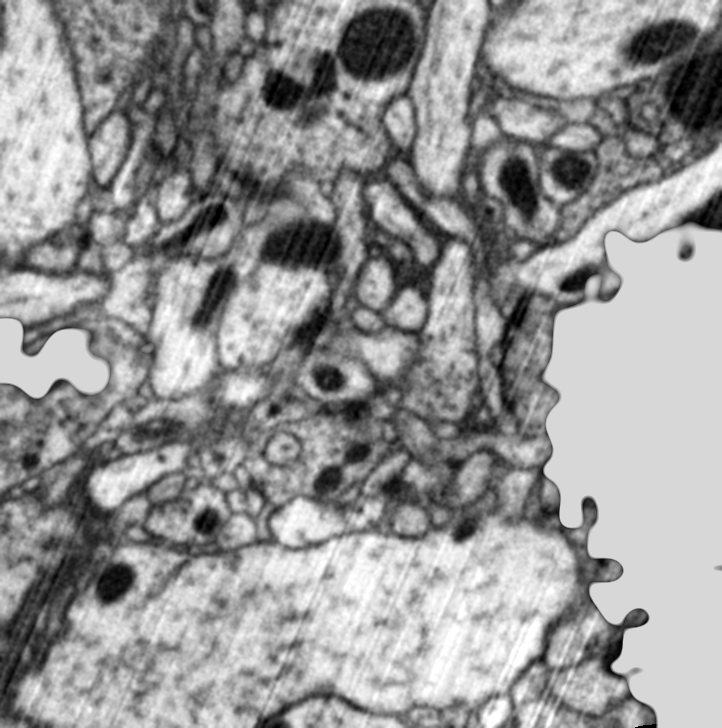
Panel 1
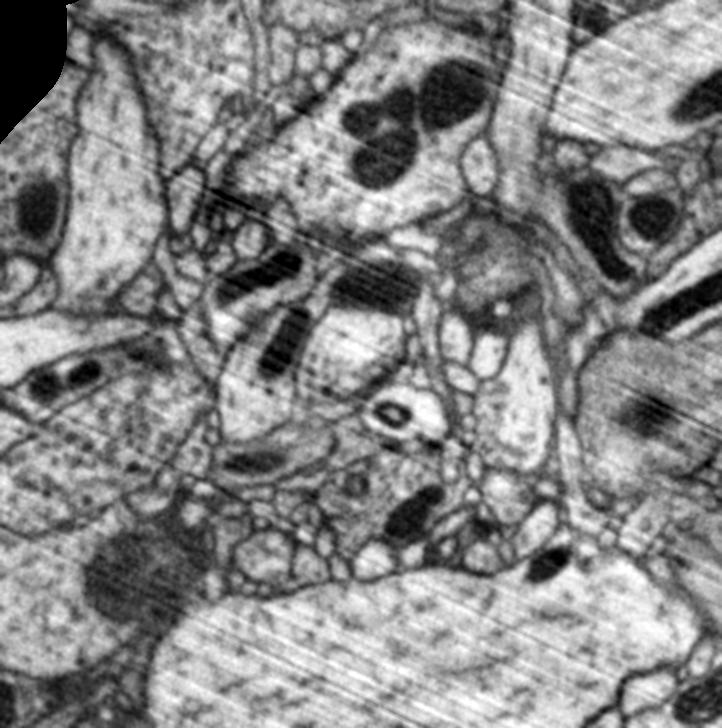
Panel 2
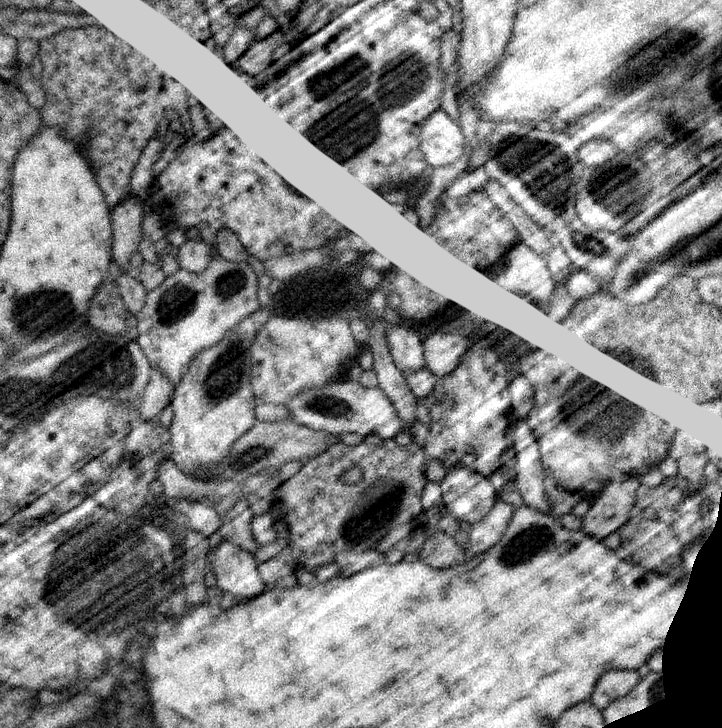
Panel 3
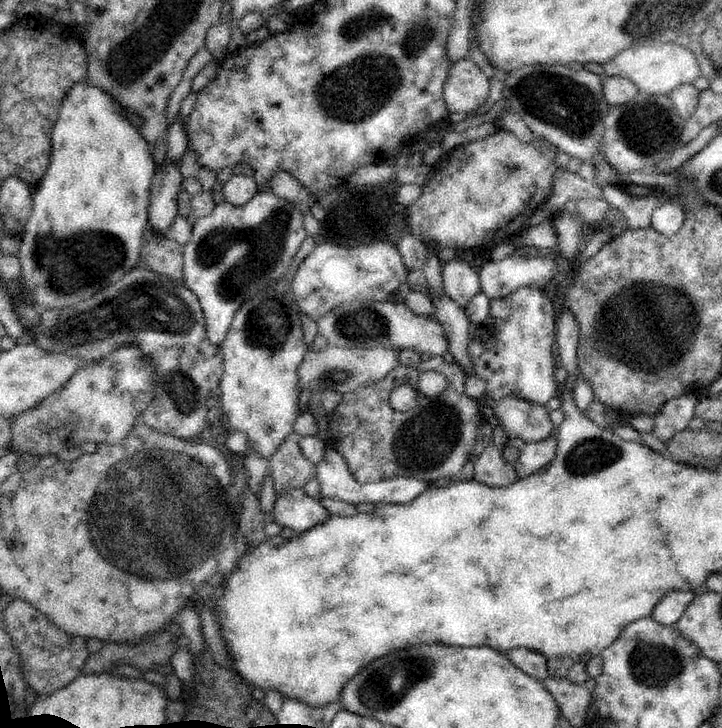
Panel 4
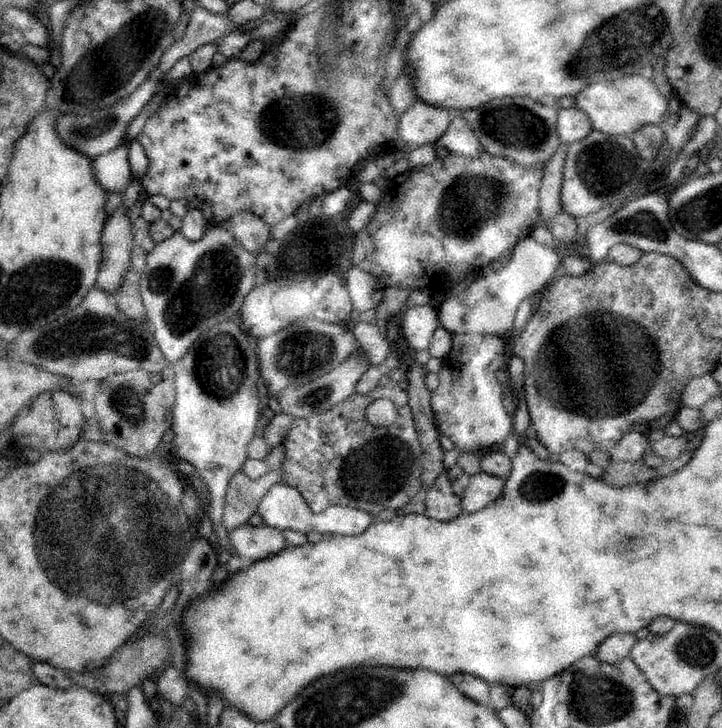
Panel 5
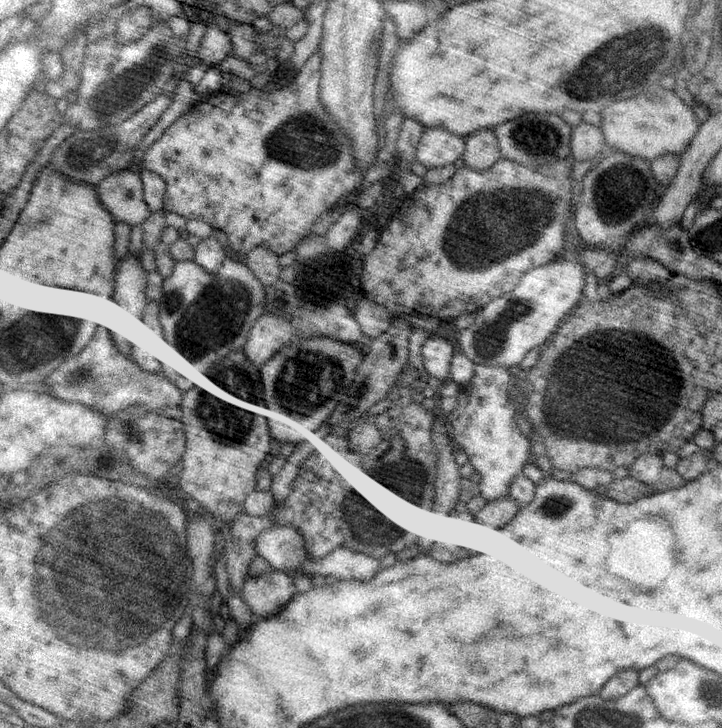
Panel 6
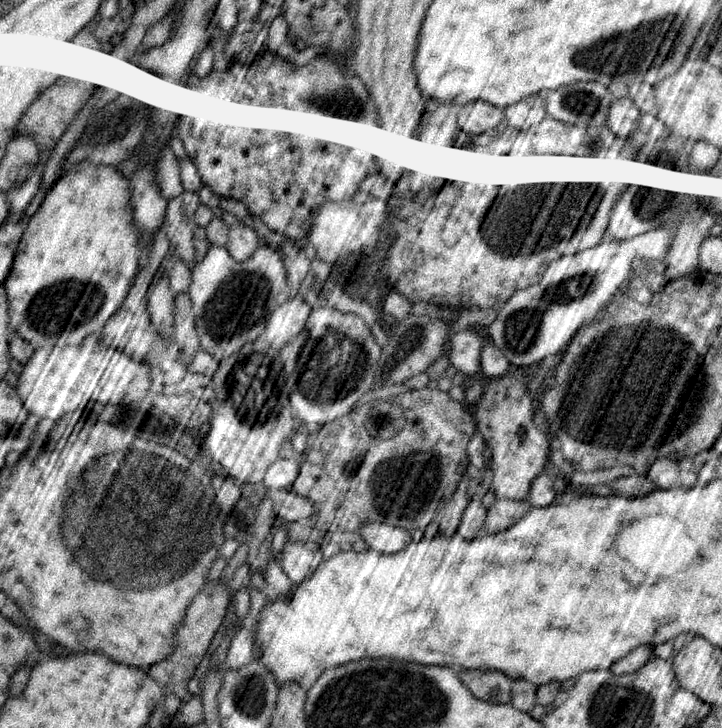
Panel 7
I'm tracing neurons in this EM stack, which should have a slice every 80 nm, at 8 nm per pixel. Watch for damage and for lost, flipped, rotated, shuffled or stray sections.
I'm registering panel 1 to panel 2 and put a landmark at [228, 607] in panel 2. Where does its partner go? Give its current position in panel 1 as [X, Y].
[157, 568]

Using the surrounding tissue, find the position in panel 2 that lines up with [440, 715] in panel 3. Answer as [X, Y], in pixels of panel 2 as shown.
[474, 714]

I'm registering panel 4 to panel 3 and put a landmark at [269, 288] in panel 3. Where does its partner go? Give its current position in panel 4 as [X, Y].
[317, 211]

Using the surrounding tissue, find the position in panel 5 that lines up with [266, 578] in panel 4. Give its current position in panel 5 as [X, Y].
[211, 605]

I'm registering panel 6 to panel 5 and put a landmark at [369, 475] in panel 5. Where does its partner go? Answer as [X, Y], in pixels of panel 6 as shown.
[373, 515]

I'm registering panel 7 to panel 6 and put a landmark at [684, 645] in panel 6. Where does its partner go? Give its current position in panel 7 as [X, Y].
[701, 626]

